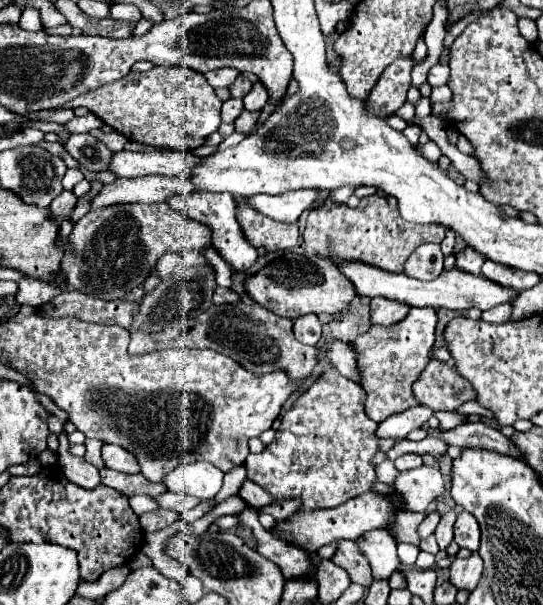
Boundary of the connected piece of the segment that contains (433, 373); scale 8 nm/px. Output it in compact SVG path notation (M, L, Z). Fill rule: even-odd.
M429 359L419 379L413 383L413 395L419 405L431 411L455 411L461 403L475 399L471 383L467 383L453 367Z

